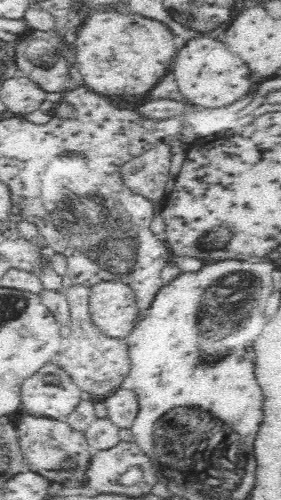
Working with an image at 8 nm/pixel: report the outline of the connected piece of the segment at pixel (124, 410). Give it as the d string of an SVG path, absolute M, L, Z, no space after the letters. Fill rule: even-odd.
M124 387L105 396L99 402L100 411L121 429L131 429L136 419L138 403L136 394Z

